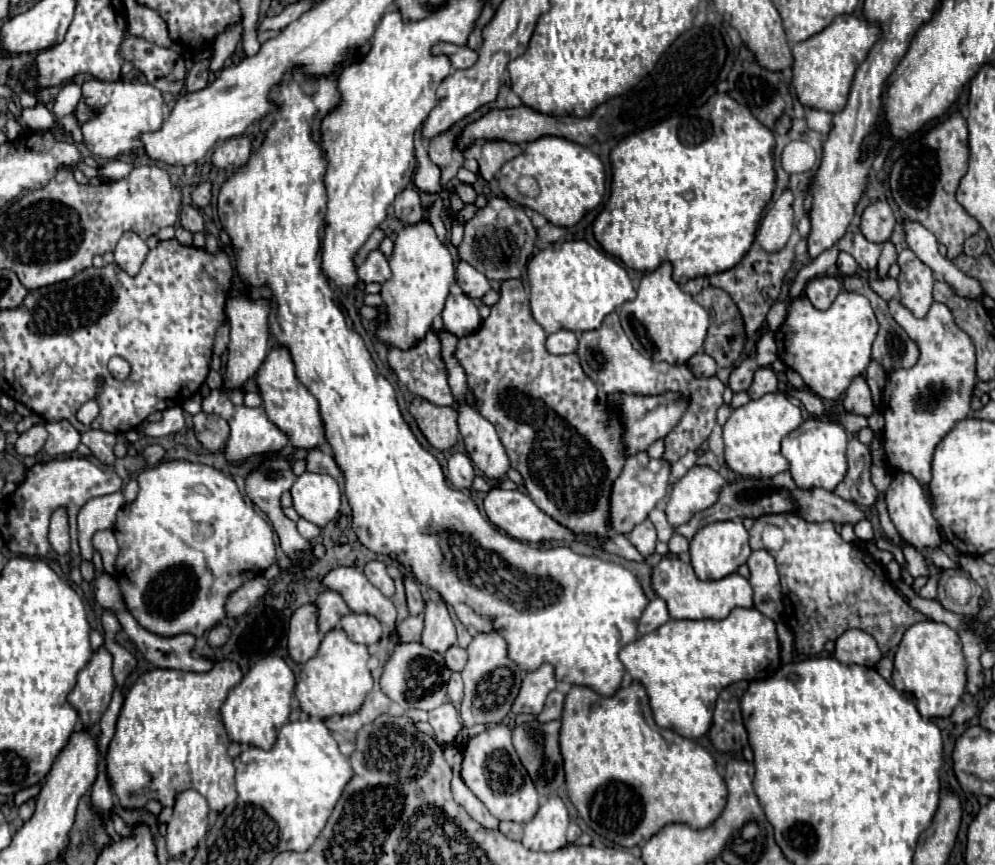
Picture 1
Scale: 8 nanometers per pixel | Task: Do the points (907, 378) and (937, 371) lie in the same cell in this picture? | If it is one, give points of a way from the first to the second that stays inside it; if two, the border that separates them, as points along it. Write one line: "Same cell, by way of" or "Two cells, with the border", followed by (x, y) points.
Same cell, by way of (922, 377)

